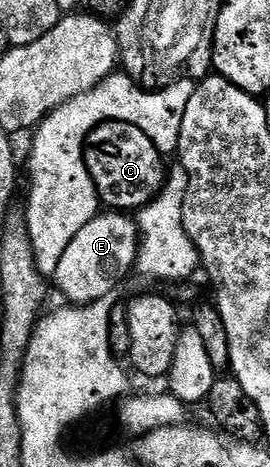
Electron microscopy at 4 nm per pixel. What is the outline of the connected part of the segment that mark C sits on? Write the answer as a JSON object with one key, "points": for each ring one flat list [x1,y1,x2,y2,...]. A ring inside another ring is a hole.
{"points":[[119,120,98,125,87,134,81,151,90,175,94,177,99,201,110,210,137,210,151,204,162,189,164,156,156,150,152,138,148,138,144,130,134,132,136,126,122,128,122,125,124,122],[94,136,98,136,98,140,94,140]]}

